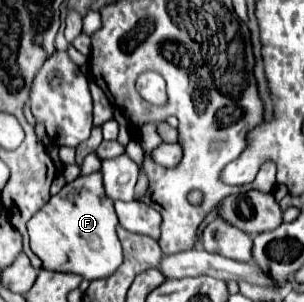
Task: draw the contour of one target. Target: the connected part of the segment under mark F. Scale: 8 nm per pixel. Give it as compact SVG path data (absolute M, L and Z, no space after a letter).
M99 173L77 177L73 183L67 183L27 223L31 251L41 259L43 269L75 273L87 281L109 277L123 261L115 229L117 215L113 201L103 191Z

